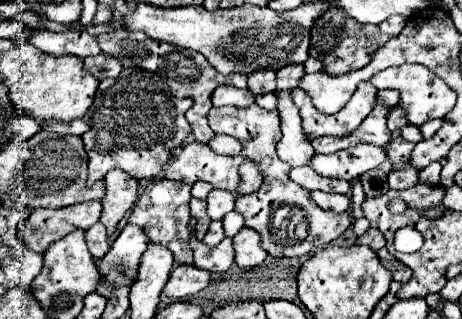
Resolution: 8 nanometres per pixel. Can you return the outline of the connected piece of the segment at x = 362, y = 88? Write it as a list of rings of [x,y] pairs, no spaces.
[[[362,82],[356,88],[350,102],[340,112],[330,114],[330,116],[318,112],[312,106],[310,96],[306,92],[302,92],[300,88],[292,90],[292,100],[300,108],[302,126],[306,128],[306,132],[310,132],[310,130],[316,132],[316,138],[318,136],[346,136],[354,128],[358,128],[362,124],[362,120],[370,114],[376,92],[378,90],[370,82]]]

